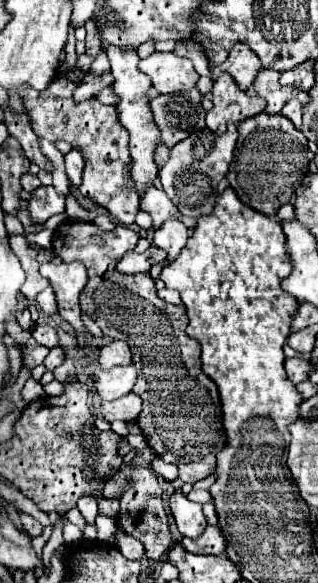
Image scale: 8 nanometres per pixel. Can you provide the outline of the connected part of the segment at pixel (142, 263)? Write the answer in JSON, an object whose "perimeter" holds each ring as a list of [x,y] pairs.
{"perimeter":[[[149,248],[143,254],[137,252],[127,252],[119,262],[117,262],[117,270],[123,274],[139,274],[139,272],[149,272],[149,268],[153,266],[153,262],[163,262],[165,256],[159,248]]]}

